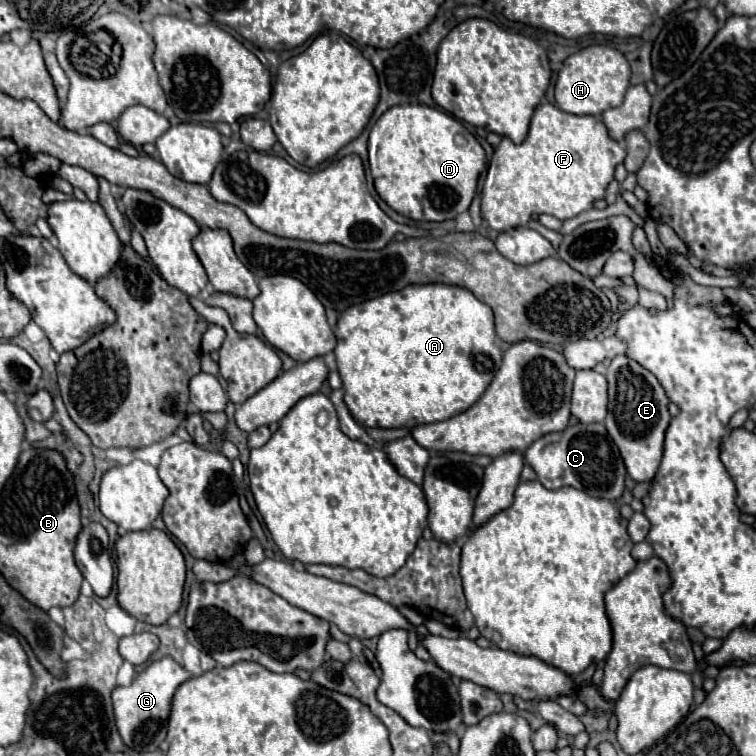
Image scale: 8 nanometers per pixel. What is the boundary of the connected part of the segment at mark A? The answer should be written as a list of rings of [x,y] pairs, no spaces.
[[[426,283],[426,285],[406,285],[400,291],[394,293],[386,293],[382,297],[370,299],[366,303],[360,305],[352,305],[348,307],[340,317],[338,317],[338,325],[336,325],[336,365],[344,383],[344,391],[346,391],[346,405],[350,409],[350,413],[354,415],[356,421],[364,423],[366,427],[416,427],[416,425],[424,425],[424,423],[438,423],[438,421],[446,421],[462,411],[466,411],[468,407],[472,407],[480,395],[486,391],[486,387],[490,385],[494,373],[498,371],[500,363],[502,363],[502,351],[496,345],[496,331],[494,331],[494,315],[490,311],[490,307],[482,301],[478,301],[468,289],[464,287],[456,287],[456,285],[444,285],[444,283]]]

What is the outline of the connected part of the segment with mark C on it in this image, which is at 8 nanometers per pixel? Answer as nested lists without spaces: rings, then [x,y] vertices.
[[[576,423],[568,425],[560,433],[548,433],[524,451],[524,459],[528,465],[532,465],[538,481],[546,489],[560,489],[570,485],[592,497],[610,501],[618,499],[624,491],[626,467],[618,453],[618,447],[610,439],[602,423]]]

